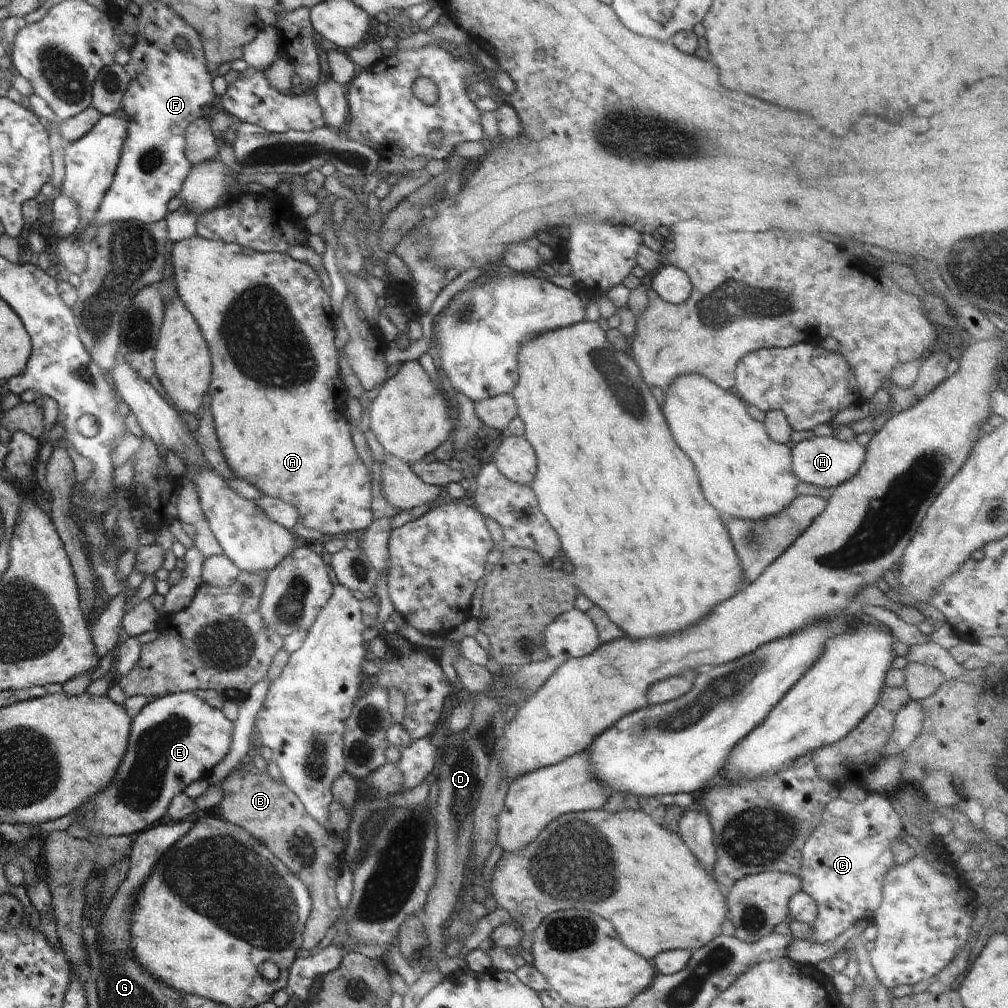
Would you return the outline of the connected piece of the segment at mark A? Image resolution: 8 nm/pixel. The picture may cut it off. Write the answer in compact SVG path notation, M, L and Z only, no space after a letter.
M198 234L192 238L174 242L170 260L175 280L175 292L182 299L190 314L194 316L209 346L212 376L214 376L212 384L209 386L209 392L212 392L210 408L213 412L220 448L235 476L251 484L263 495L283 500L294 506L299 512L299 522L312 530L320 530L323 534L330 536L332 534L334 536L348 534L352 530L366 530L373 521L370 508L372 471L369 473L369 468L358 457L354 443L352 443L350 434L352 428L345 413L347 390L340 379L339 354L334 345L333 320L336 313L332 305L332 298L322 289L322 282L317 272L285 253L259 253L246 250L236 243L213 241Z

